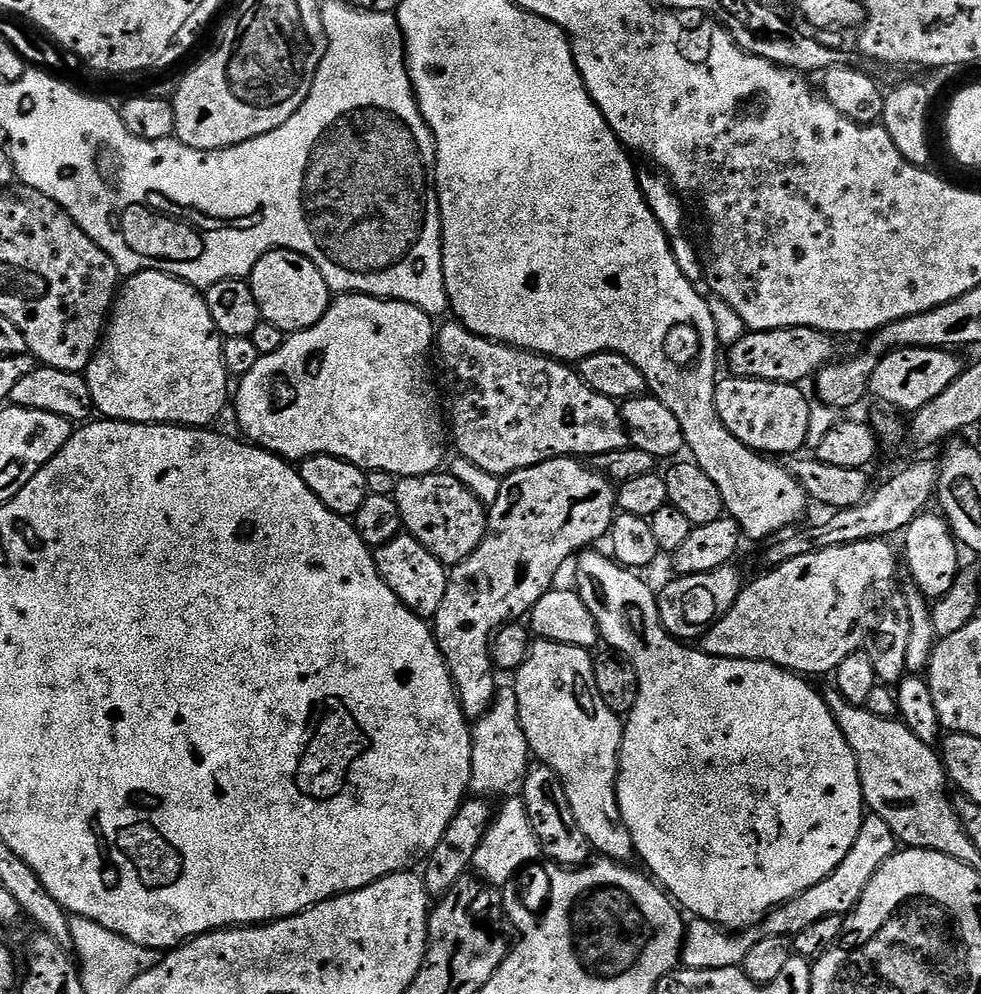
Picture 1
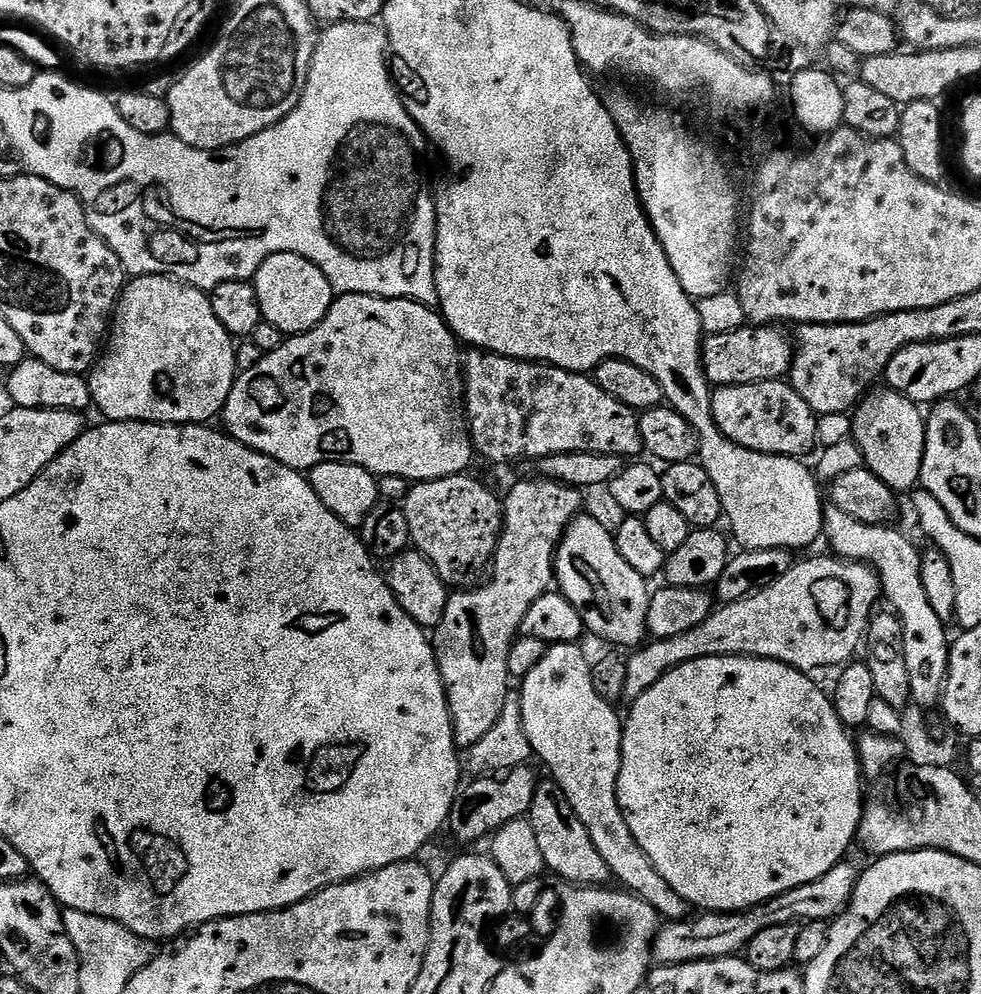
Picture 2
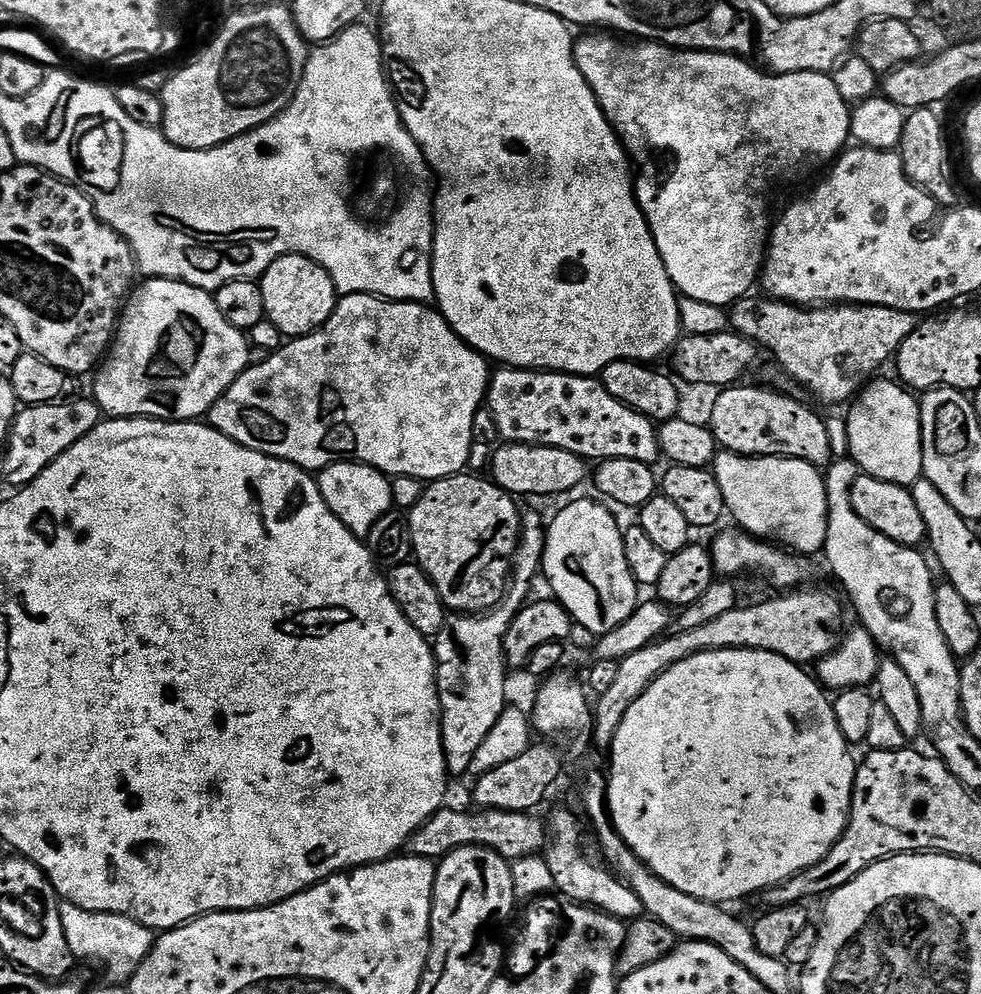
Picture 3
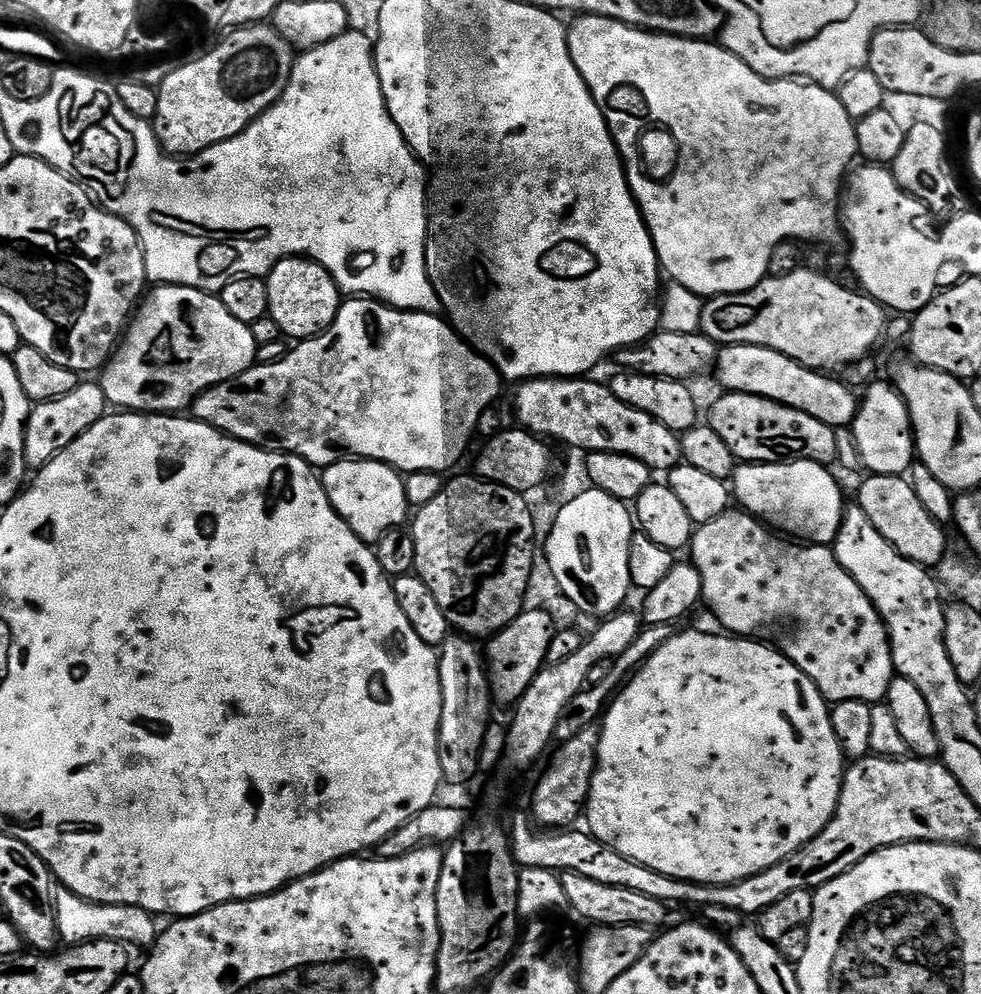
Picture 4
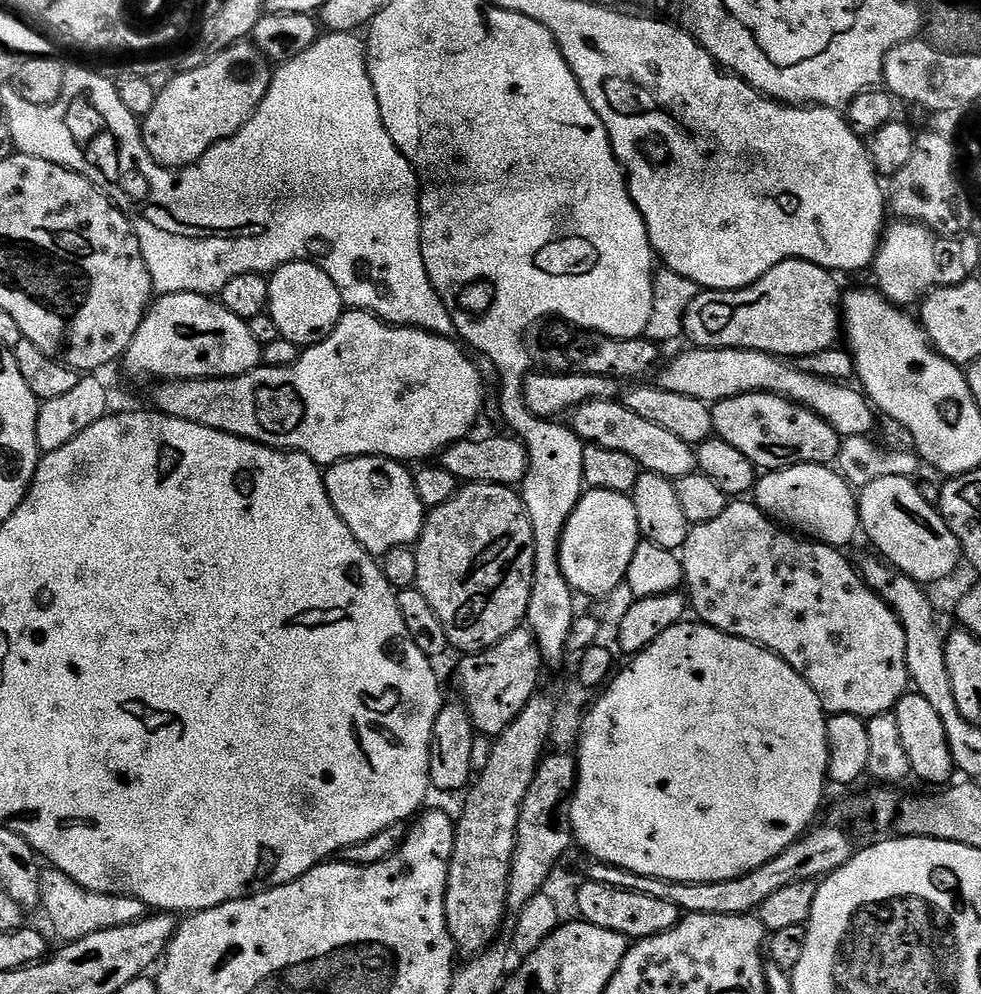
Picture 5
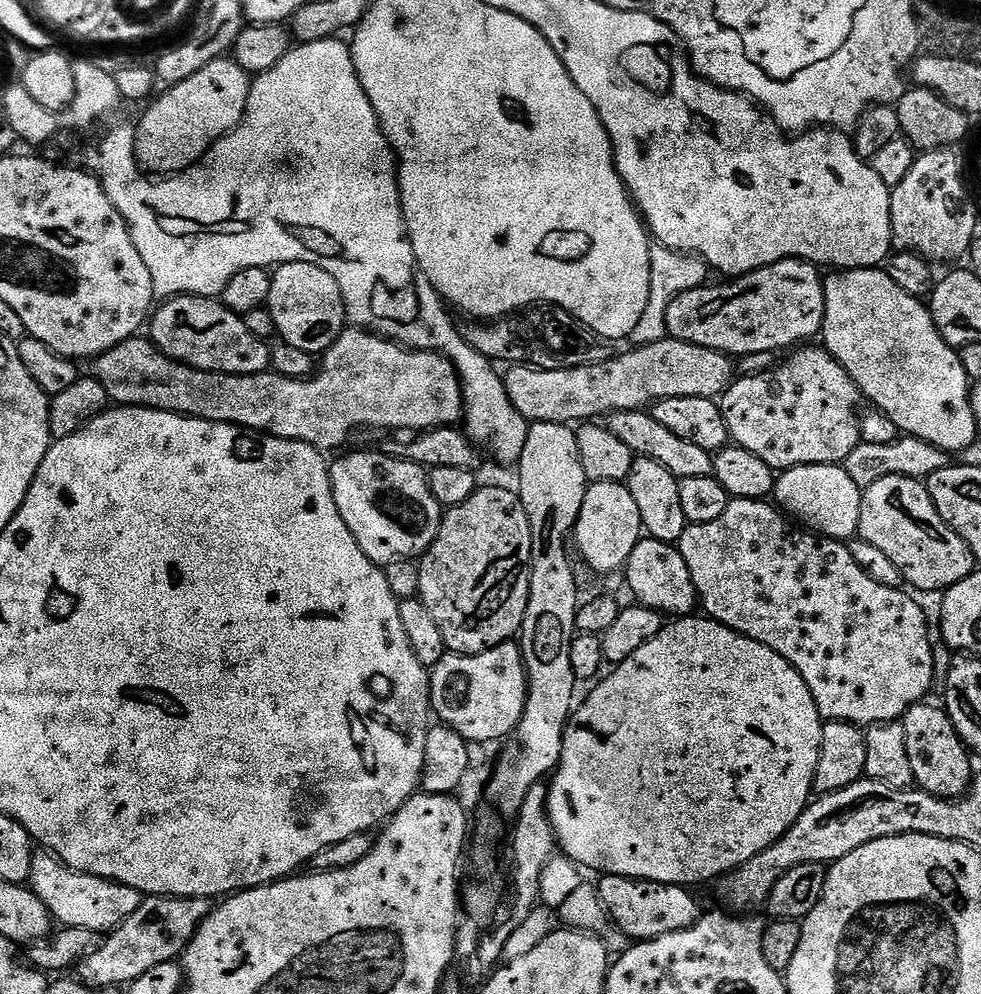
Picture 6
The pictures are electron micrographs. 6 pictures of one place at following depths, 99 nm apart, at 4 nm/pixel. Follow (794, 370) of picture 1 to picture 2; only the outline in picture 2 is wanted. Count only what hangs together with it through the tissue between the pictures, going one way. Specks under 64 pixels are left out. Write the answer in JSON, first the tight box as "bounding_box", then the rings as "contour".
{"bounding_box":[700,326,794,388],"contour":[[[745,326],[730,334],[705,335],[700,353],[709,384],[716,388],[784,380],[792,371],[794,344],[776,326]]]}

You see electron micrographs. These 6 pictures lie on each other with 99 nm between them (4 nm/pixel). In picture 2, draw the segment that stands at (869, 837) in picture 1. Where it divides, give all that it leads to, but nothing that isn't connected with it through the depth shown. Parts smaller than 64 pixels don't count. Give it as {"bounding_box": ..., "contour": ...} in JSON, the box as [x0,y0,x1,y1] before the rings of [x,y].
{"bounding_box":[652,858,861,966],"contour":[[[845,858],[835,864],[822,878],[814,882],[806,882],[794,890],[786,890],[766,902],[762,902],[753,908],[747,908],[745,912],[704,912],[693,915],[687,920],[674,920],[665,923],[656,933],[656,940],[652,943],[652,959],[660,966],[678,966],[689,964],[699,960],[717,960],[727,956],[735,956],[743,953],[750,942],[764,930],[773,929],[774,926],[786,926],[787,924],[807,924],[810,920],[827,920],[829,922],[843,914],[846,906],[851,902],[856,884],[860,881],[861,865],[851,864],[851,859]]]}

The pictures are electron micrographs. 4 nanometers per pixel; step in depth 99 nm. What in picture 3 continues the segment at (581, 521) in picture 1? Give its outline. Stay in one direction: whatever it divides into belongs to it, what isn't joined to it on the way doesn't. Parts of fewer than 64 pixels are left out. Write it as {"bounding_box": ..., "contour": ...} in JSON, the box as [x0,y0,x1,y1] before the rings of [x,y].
{"bounding_box":[434,511,546,777],"contour":[[[525,511],[522,516],[520,529],[520,546],[516,549],[516,559],[512,565],[511,583],[505,592],[503,600],[488,612],[479,614],[452,614],[442,626],[442,630],[434,638],[434,655],[436,657],[436,690],[440,693],[440,733],[442,734],[442,746],[449,773],[453,777],[467,773],[474,762],[474,753],[494,722],[504,713],[508,696],[508,676],[506,661],[504,659],[504,639],[510,630],[510,622],[514,622],[517,612],[529,603],[528,584],[532,584],[542,572],[544,558],[544,542],[546,539],[545,521],[540,521],[536,512]]]}

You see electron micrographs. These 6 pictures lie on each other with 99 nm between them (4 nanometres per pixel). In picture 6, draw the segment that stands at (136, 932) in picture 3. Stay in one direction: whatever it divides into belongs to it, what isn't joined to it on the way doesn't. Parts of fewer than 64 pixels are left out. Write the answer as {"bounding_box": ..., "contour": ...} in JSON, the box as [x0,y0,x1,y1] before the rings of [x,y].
{"bounding_box":[28,850,142,934],"contour":[[[47,850],[37,851],[33,855],[28,884],[32,891],[38,894],[38,898],[42,898],[42,902],[48,908],[48,915],[53,921],[61,920],[59,923],[65,928],[81,928],[97,934],[111,933],[112,929],[119,926],[123,920],[130,918],[134,910],[138,910],[142,899],[142,893],[130,886],[115,884],[112,880],[91,876],[85,872],[75,872],[73,868],[68,868]]]}

